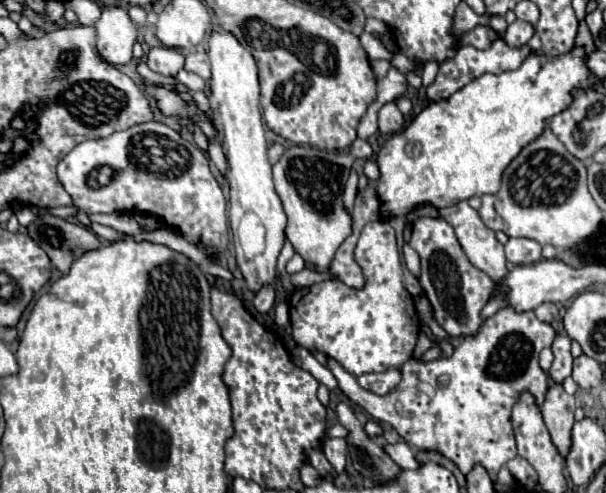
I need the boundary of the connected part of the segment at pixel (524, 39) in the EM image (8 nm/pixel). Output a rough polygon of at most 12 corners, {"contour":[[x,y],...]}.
{"contour":[[516,20],[504,38],[508,46],[520,48],[534,34],[532,24]]}

